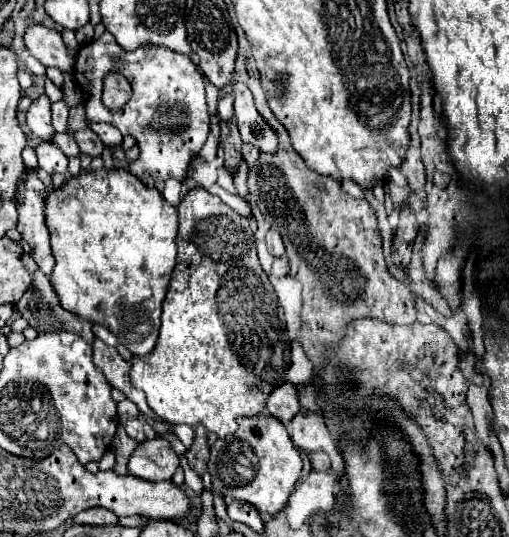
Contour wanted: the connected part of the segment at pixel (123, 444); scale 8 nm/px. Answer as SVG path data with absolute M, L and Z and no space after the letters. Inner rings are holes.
M120 424L118 426L118 432L114 436L114 442L110 446L110 450L116 454L116 464L112 468L116 474L126 474L126 462L128 462L128 458L134 452L136 446L138 446L138 442L134 442L132 438L128 438L124 426Z

